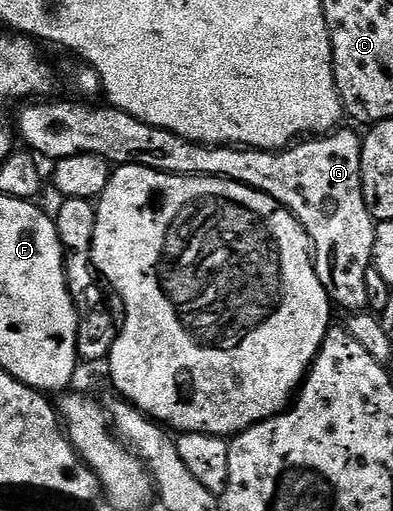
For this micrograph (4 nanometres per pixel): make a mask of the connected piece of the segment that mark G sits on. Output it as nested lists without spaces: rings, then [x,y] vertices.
[[[31,100],[22,107],[23,110],[19,114],[19,130],[17,126],[17,134],[23,137],[23,142],[28,151],[34,152],[40,159],[51,158],[50,160],[58,160],[65,156],[81,156],[82,154],[92,154],[93,156],[101,156],[105,161],[115,166],[144,166],[145,168],[153,168],[157,172],[165,172],[166,174],[184,174],[190,178],[196,176],[206,176],[209,178],[228,178],[231,182],[240,182],[246,186],[251,186],[255,190],[265,192],[273,200],[277,200],[282,206],[286,206],[294,218],[305,228],[305,232],[311,237],[311,248],[315,259],[315,271],[317,272],[317,280],[321,280],[321,284],[325,288],[325,292],[331,297],[332,303],[336,307],[339,306],[343,310],[347,310],[348,315],[362,314],[369,307],[369,284],[367,283],[367,273],[373,268],[373,240],[375,239],[376,221],[371,217],[369,208],[365,204],[365,196],[363,195],[363,181],[361,180],[361,152],[363,151],[363,139],[357,133],[351,130],[336,129],[334,132],[326,136],[315,136],[310,140],[300,141],[298,144],[292,144],[285,150],[252,150],[250,148],[240,148],[238,146],[200,146],[196,143],[185,140],[181,136],[177,136],[168,130],[162,130],[156,126],[145,124],[141,120],[137,120],[133,116],[129,116],[124,110],[116,110],[110,104],[103,104],[98,110],[95,106],[86,106],[86,101],[81,102],[47,102],[51,100]]]

